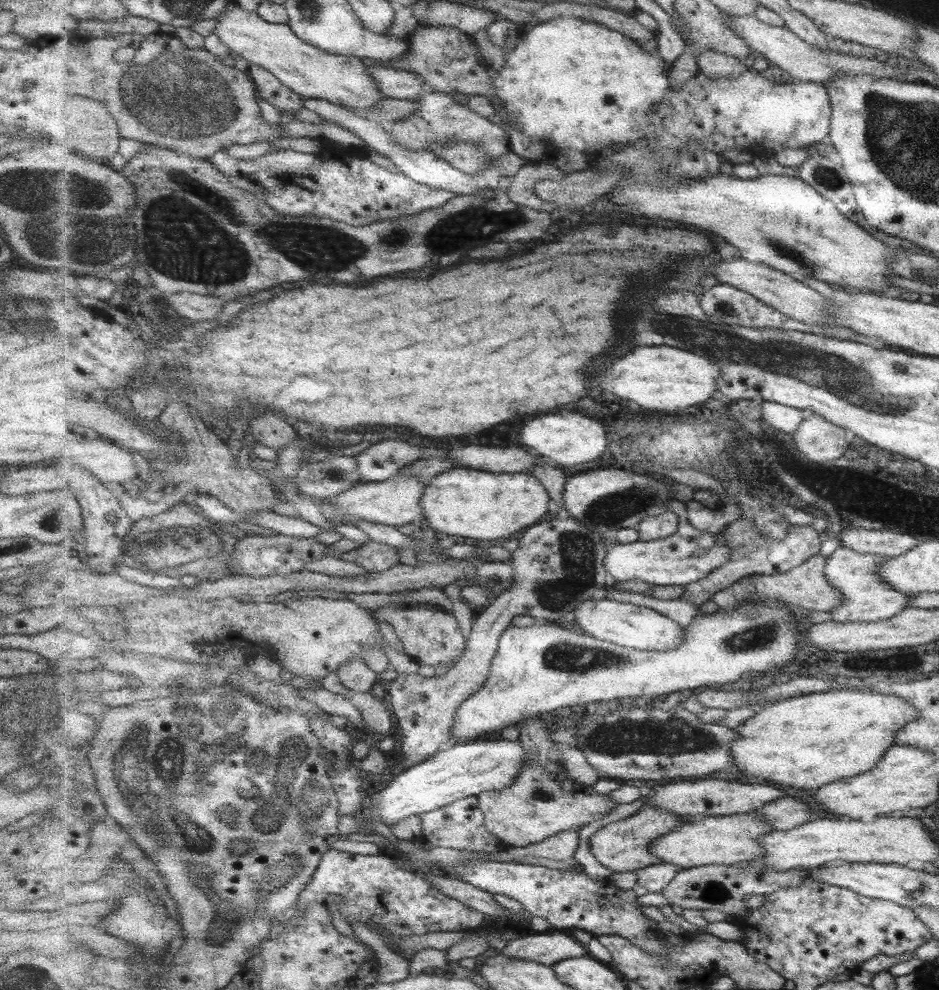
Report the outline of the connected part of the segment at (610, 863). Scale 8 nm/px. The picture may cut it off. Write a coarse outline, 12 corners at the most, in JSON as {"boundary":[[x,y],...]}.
{"boundary":[[642,805],[589,837],[590,850],[614,872],[662,858],[650,844],[685,822]]}

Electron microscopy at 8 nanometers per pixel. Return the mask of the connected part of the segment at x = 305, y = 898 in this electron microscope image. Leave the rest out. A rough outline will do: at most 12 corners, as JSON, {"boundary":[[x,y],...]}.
{"boundary":[[329,849],[299,897],[399,942],[495,920],[395,858]]}

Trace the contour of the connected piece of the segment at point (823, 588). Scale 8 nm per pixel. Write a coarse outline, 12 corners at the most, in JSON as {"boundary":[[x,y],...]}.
{"boundary":[[816,554],[789,572],[751,574],[714,594],[721,609],[775,598],[828,615],[844,603]]}

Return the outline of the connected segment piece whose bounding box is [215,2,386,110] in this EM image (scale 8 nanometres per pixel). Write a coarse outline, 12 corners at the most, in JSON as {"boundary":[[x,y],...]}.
{"boundary":[[237,2],[215,34],[303,97],[386,97],[362,58],[321,50]]}

